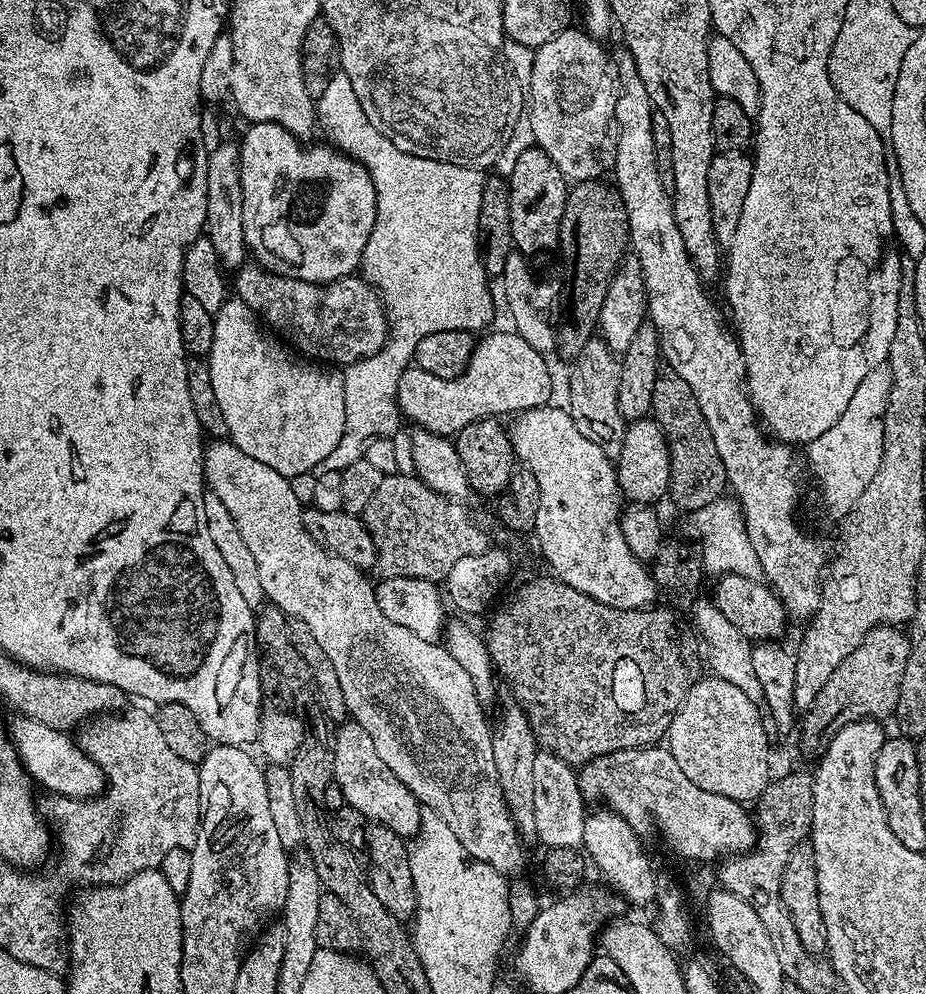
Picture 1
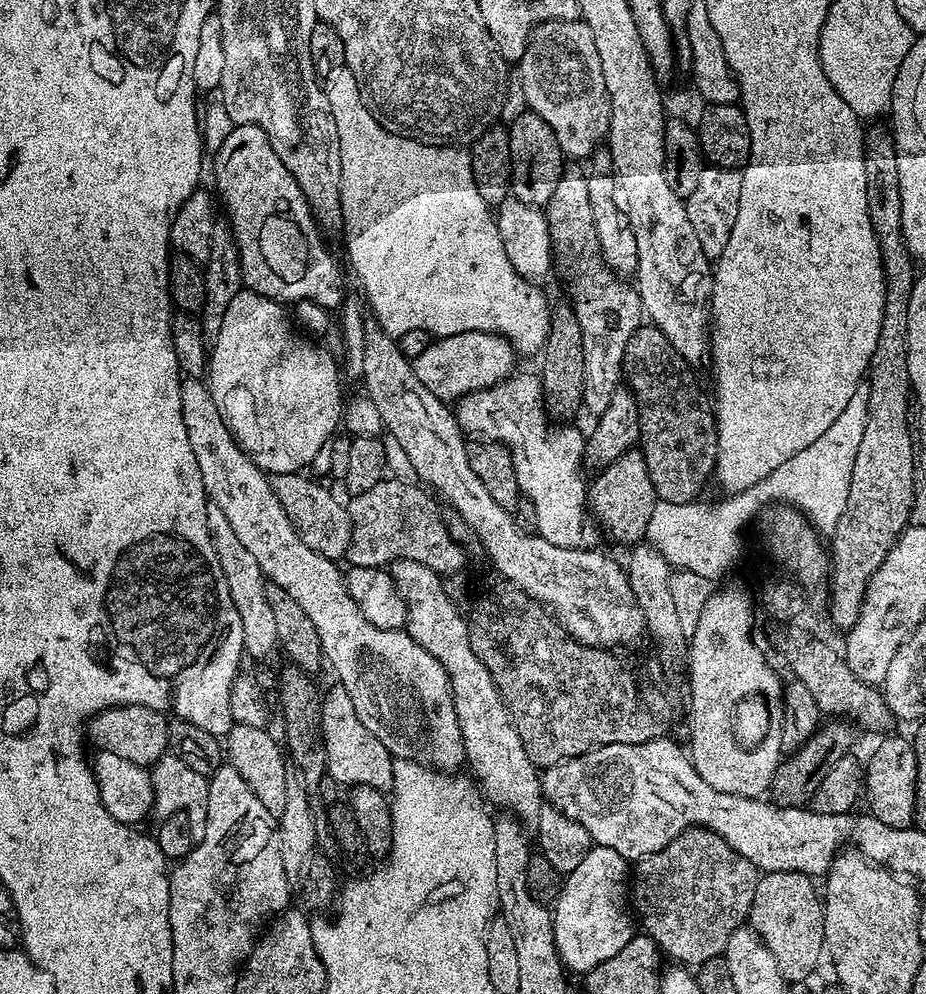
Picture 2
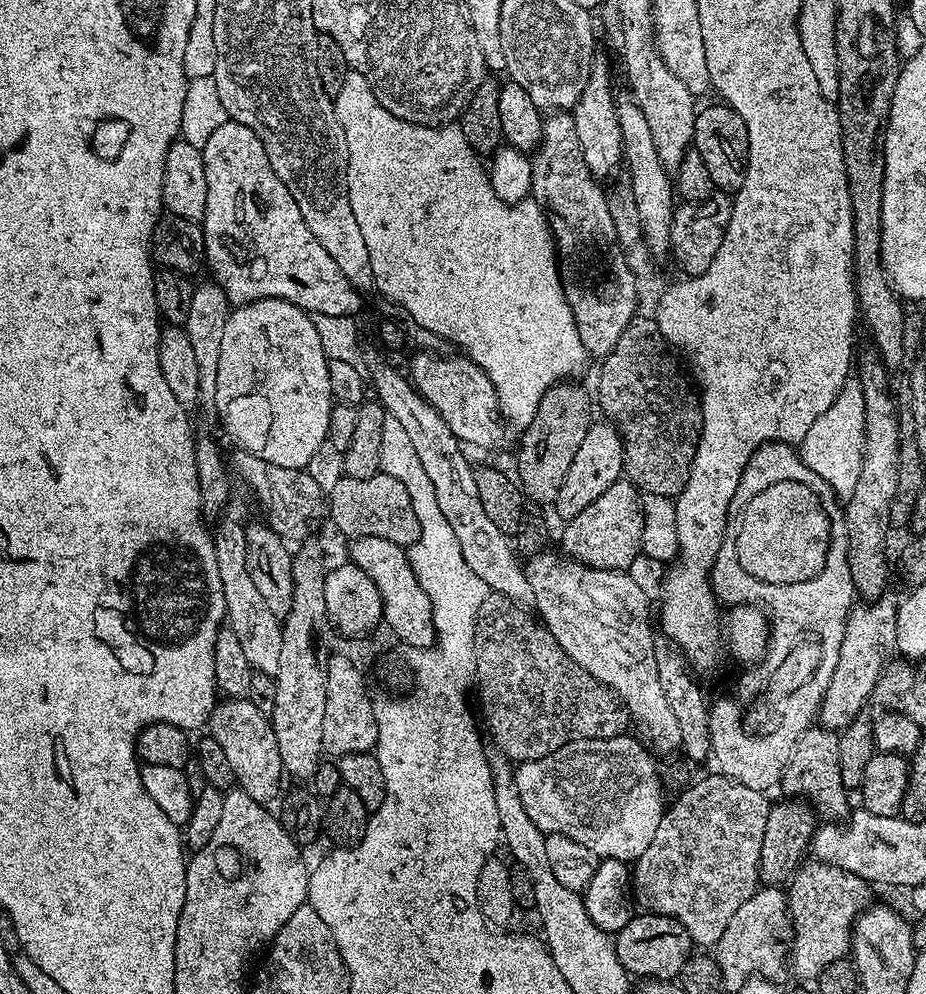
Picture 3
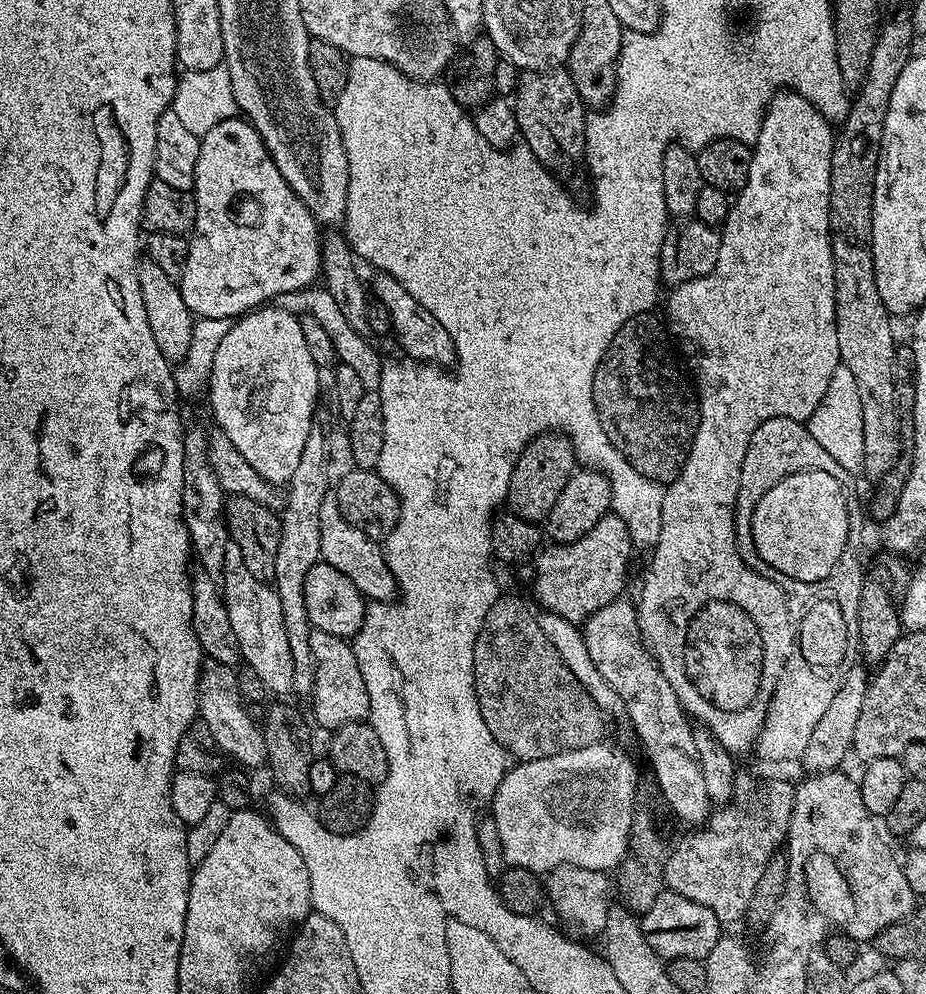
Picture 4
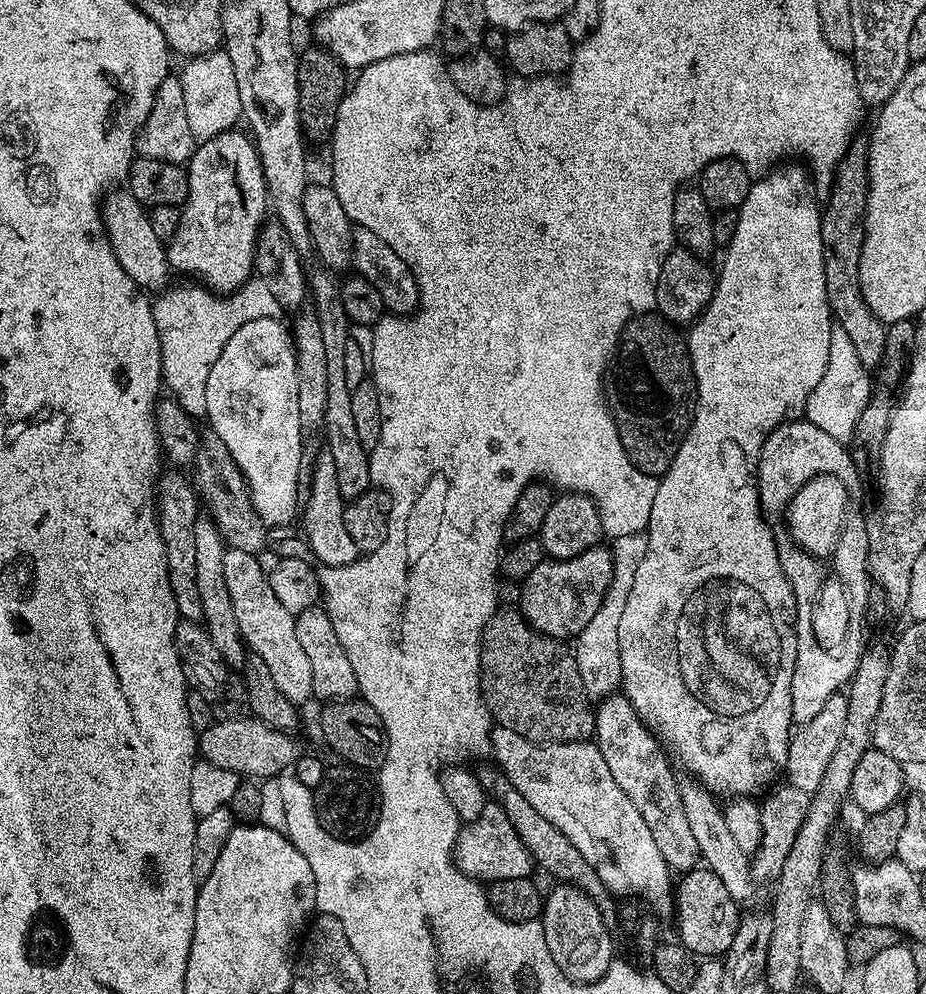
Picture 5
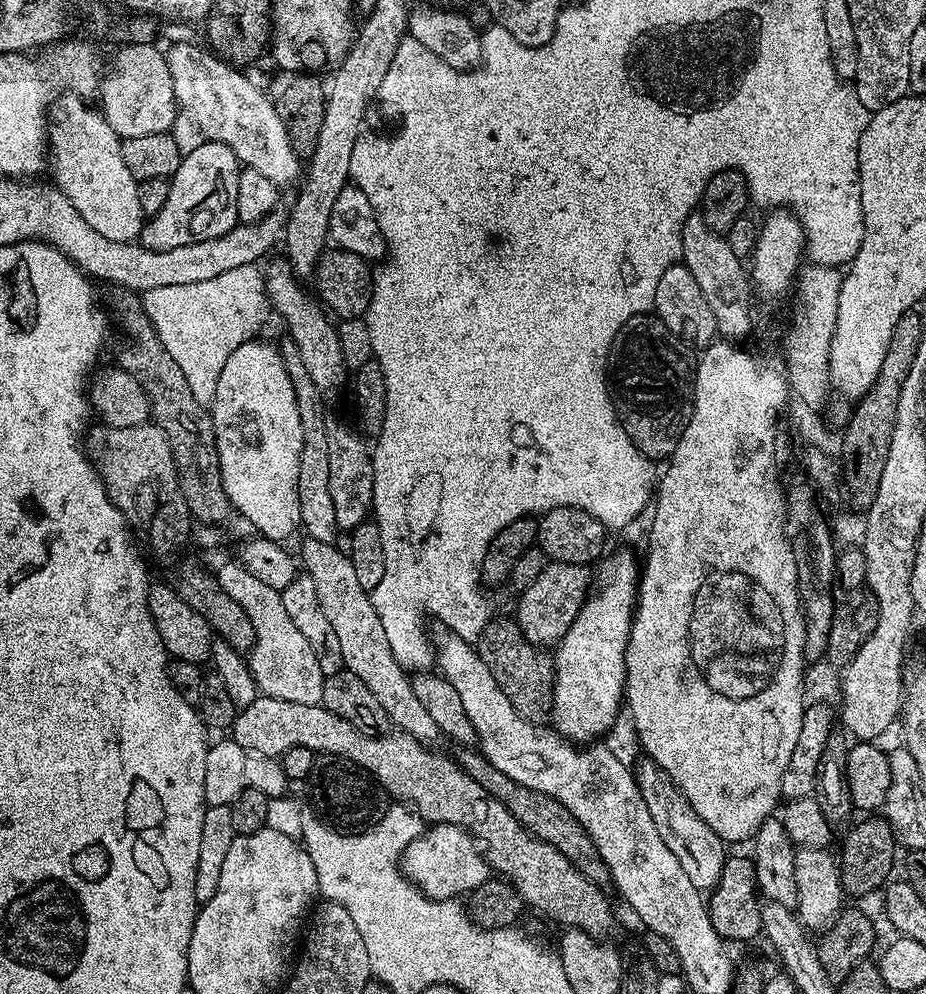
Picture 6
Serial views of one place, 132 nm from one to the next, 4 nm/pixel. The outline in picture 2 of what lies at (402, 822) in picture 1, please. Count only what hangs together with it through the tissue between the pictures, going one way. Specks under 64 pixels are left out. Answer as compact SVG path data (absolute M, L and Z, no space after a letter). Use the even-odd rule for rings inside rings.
M333 686L329 692L325 691L320 702L320 713L328 763L327 775L333 776L341 786L361 784L381 790L391 789L394 757L386 750L386 746L382 746L377 736L362 726L354 710L354 702L350 702L350 694L346 694L346 690L339 686Z

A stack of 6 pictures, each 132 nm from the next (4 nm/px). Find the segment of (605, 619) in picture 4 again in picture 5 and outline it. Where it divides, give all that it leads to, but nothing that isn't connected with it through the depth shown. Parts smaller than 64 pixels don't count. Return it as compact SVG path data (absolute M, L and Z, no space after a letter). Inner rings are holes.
M692 778L689 781L689 784L681 783L680 797L686 810L686 818L690 821L690 830L694 833L694 840L698 842L700 860L711 872L716 872L718 878L722 878L726 890L730 890L737 904L747 905L747 900L755 898L756 888L758 888L757 881L752 878L752 861L749 853L744 852L742 846L738 846L734 834L730 834L726 826L724 809L719 803L716 805L717 797L709 792L699 780Z

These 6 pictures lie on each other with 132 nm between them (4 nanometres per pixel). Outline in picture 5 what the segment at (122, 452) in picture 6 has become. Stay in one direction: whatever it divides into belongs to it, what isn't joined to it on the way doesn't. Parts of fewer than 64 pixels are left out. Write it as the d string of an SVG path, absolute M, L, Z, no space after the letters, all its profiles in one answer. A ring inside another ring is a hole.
M161 475L155 498L156 511L160 521L160 537L166 546L166 566L170 574L170 588L178 602L178 610L185 620L204 620L202 598L198 594L198 573L194 570L194 522L198 515L196 489L187 479L180 476Z

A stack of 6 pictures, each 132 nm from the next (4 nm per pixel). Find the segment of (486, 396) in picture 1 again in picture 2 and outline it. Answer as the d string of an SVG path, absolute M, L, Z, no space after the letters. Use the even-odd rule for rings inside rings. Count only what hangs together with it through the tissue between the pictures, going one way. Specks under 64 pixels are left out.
M463 331L435 339L412 361L415 376L432 394L445 402L456 402L463 396L491 388L511 377L516 351L503 336L484 331Z

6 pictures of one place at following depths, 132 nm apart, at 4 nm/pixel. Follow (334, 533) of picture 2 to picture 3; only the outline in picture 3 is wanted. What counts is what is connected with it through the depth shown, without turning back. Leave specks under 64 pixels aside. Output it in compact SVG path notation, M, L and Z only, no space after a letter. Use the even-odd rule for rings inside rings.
M236 448L233 451L230 468L236 476L256 495L260 508L264 511L263 519L286 542L303 542L309 539L312 523L316 515L326 508L325 493L320 493L320 484L311 476L311 471L302 468L274 466L274 462L265 462L263 458L254 458L246 450Z

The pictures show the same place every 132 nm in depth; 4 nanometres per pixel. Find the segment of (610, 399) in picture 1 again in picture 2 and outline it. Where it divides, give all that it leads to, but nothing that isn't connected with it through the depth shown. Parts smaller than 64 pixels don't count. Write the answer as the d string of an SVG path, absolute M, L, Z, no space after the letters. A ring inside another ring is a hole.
M576 166L565 167L554 195L546 206L546 215L554 272L555 275L560 275L560 280L568 291L567 303L571 304L578 318L578 326L582 326L586 362L583 407L589 408L591 415L597 417L606 410L606 406L610 406L610 394L621 387L626 342L630 342L636 329L641 327L642 309L635 287L631 283L621 282L600 256L598 234L594 230L594 214L590 214L588 176L572 167Z

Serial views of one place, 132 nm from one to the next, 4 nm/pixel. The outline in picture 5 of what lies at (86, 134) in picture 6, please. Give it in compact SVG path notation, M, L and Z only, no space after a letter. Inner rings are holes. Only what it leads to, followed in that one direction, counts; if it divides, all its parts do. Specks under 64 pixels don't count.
M112 190L103 197L104 231L118 262L122 262L122 270L126 270L126 274L130 274L130 278L134 278L134 282L142 290L164 290L169 287L170 275L166 244L158 238L158 234L154 234L154 226L150 226L148 214L149 209L139 204L127 190Z

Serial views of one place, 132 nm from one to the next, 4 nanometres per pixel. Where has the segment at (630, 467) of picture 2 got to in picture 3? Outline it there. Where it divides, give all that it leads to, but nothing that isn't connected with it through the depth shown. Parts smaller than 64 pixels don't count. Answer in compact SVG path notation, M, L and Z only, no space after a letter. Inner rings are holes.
M616 480L614 486L606 490L606 494L594 498L594 502L590 502L582 514L567 521L563 527L564 533L560 536L559 545L563 555L598 570L618 572L631 569L636 556L641 555L640 547L644 541L642 493L631 480Z

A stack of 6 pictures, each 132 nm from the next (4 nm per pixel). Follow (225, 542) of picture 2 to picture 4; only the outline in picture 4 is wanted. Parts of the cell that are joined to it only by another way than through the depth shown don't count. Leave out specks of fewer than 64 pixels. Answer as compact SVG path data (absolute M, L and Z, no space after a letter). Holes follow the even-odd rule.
M229 542L226 546L222 595L226 610L230 614L230 626L234 626L234 638L243 663L257 672L258 678L262 678L262 682L268 687L269 693L291 693L294 666L290 654L290 642L286 642L282 602L271 583L250 574L242 558L242 550L234 542Z

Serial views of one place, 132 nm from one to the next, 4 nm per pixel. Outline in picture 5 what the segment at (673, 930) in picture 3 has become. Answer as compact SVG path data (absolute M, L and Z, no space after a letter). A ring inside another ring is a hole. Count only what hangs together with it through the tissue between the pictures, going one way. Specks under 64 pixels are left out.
M697 866L679 877L674 888L674 921L680 931L679 943L696 958L720 958L730 950L740 925L741 905L726 890L722 878L707 866Z

